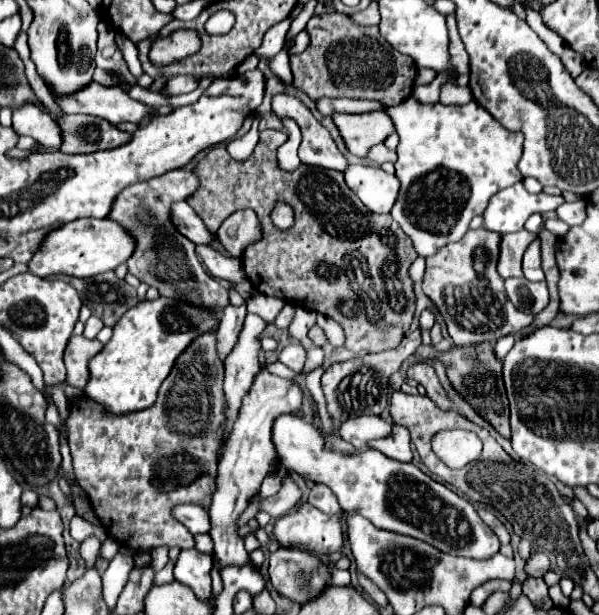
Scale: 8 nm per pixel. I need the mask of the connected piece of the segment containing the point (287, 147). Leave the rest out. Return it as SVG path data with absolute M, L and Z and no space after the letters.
M283 120L287 132L289 132L289 140L277 150L277 160L279 160L279 168L285 172L295 172L301 164L299 156L297 156L297 148L301 142L301 132L299 126L293 120Z

